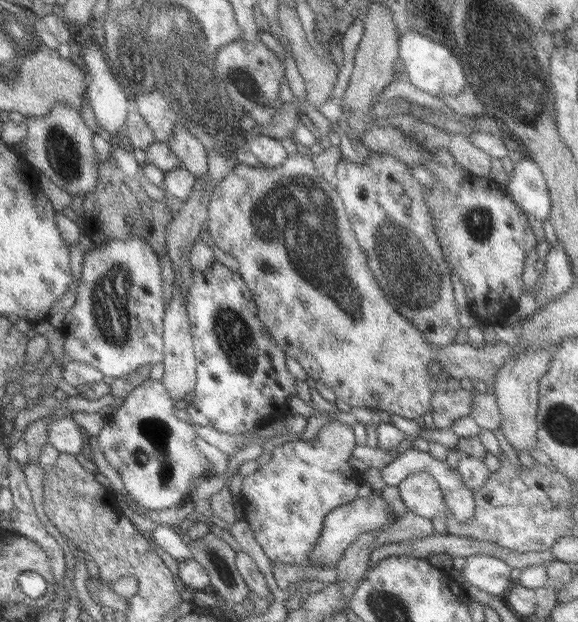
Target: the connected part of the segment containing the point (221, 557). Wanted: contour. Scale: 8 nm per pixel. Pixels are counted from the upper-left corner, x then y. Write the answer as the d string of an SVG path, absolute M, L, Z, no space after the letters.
M208 532L203 538L191 540L187 547L191 558L207 571L208 584L215 588L217 596L229 605L251 599L252 595L234 567L236 554L227 543Z

